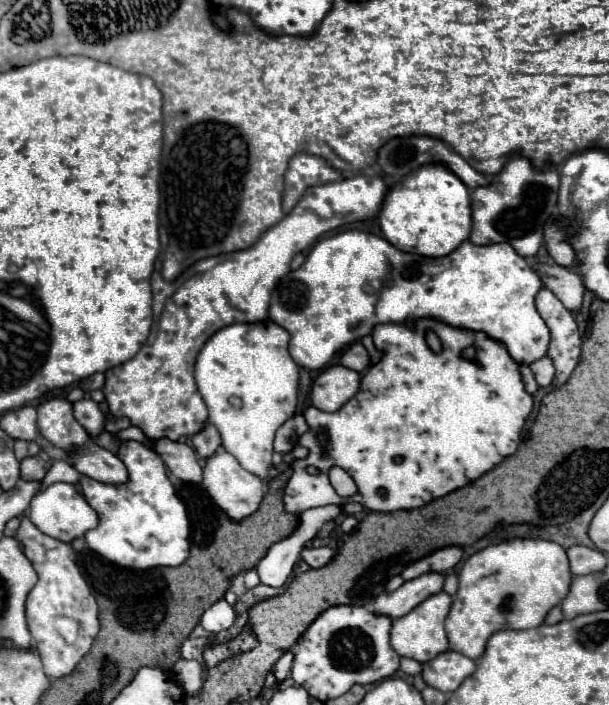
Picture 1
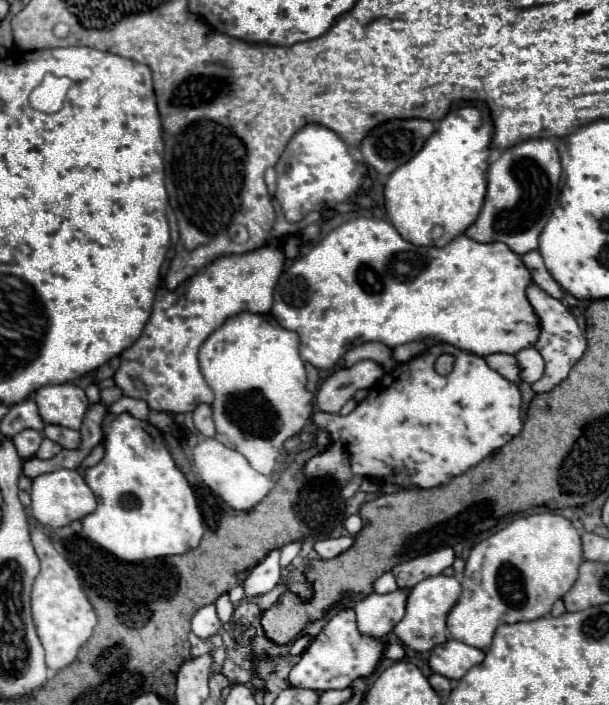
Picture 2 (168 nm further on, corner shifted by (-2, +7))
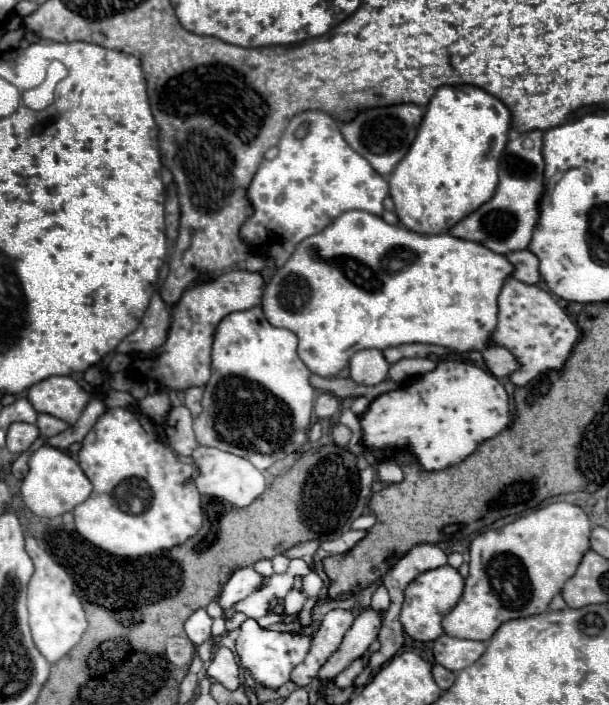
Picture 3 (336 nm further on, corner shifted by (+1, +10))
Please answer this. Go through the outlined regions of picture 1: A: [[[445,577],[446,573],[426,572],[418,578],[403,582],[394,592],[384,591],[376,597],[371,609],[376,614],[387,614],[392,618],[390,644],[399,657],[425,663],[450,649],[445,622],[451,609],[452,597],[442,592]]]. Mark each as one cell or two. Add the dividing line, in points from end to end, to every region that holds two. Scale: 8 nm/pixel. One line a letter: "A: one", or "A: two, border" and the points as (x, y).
A: two, border (441, 591), (433, 593), (407, 613), (392, 619)

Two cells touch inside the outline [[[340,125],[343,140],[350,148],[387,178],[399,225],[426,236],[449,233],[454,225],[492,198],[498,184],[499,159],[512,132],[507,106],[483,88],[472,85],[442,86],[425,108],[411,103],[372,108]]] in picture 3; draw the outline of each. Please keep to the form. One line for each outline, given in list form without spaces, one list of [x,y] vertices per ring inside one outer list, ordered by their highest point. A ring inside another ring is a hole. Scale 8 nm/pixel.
[[[472,85],[440,87],[424,109],[425,114],[410,150],[393,168],[387,181],[399,225],[412,232],[436,236],[449,233],[454,225],[494,195],[498,184],[499,159],[512,132],[511,112],[498,98]]]
[[[411,103],[367,109],[365,112],[359,112],[352,121],[341,123],[340,131],[350,148],[363,156],[375,172],[388,178],[396,164],[410,150],[424,114],[423,107]]]

